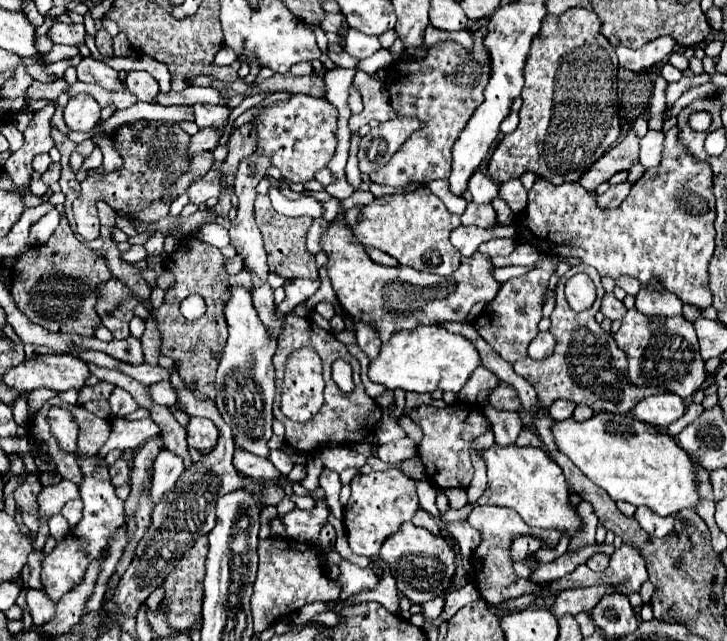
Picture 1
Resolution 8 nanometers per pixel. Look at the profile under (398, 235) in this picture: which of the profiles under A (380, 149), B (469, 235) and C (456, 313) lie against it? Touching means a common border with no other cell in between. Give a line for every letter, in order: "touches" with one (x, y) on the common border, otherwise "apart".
A: apart
B: touches (452, 243)
C: touches (432, 272)

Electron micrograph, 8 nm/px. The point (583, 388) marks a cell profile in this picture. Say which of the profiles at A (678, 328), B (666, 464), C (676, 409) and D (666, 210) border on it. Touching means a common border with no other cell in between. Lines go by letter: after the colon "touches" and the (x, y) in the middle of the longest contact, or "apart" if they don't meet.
A: touches (627, 369)
B: touches (613, 412)
C: touches (645, 397)
D: touches (593, 268)

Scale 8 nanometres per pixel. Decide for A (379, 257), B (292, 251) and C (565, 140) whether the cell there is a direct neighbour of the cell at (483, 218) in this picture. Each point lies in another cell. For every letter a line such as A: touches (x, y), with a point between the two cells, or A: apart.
A: apart
B: apart
C: apart

